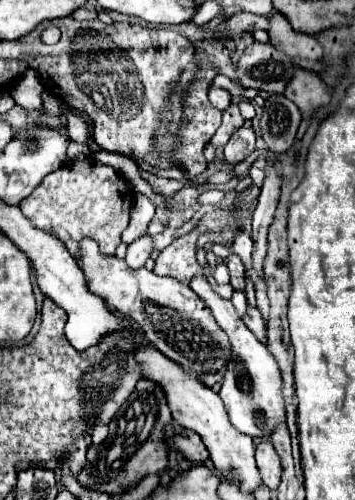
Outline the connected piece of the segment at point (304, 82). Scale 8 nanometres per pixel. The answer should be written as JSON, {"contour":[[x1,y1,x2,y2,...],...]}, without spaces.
{"contour":[[295,69,295,77,291,77,291,83,287,83,287,89,283,93,287,99,291,99,299,111,303,113,303,123,299,129,299,137,303,135,305,127,307,127,307,119,309,115,329,103,329,89,327,85,317,77,317,73,313,71,305,71,305,69]]}

